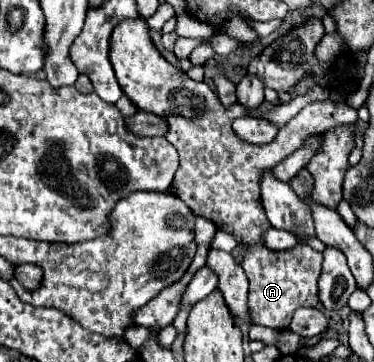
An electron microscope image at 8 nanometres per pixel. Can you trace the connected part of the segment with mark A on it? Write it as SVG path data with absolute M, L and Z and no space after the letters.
M144 18L122 20L114 28L110 38L110 62L114 66L120 88L140 110L154 112L164 118L176 118L168 120L170 132L166 134L168 142L174 144L180 154L180 168L176 170L172 184L178 192L178 198L182 198L194 214L210 218L218 230L230 232L236 242L244 246L246 256L242 260L242 268L250 280L248 296L254 322L282 330L284 326L290 326L296 308L314 308L318 304L316 282L321 274L322 254L307 244L283 250L283 254L282 251L266 246L264 232L270 230L270 222L266 220L266 212L260 202L258 180L262 168L280 164L286 156L302 148L310 136L322 134L338 124L354 124L358 120L356 110L346 102L312 102L286 126L282 126L278 136L266 148L240 140L232 130L230 120L238 116L260 118L266 112L278 108L282 102L264 102L254 110L246 110L238 102L234 102L230 108L224 108L218 96L204 82L190 80L180 68L174 68L160 54L150 38L150 28Z

